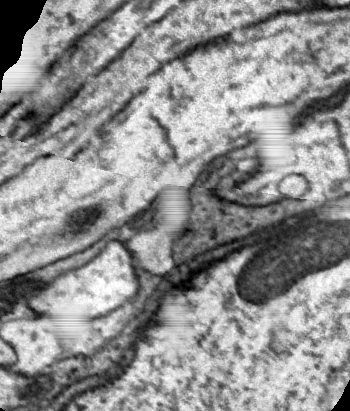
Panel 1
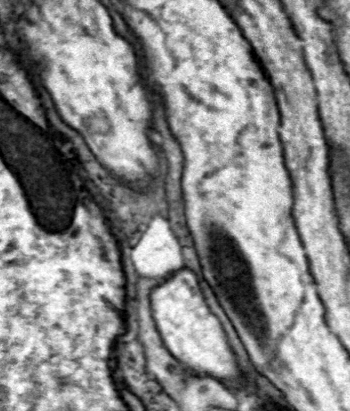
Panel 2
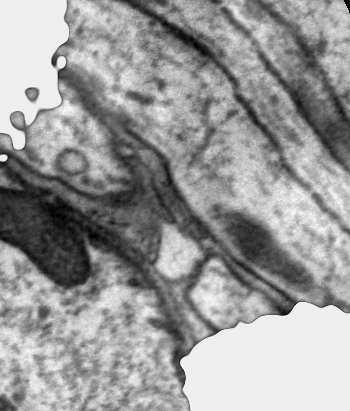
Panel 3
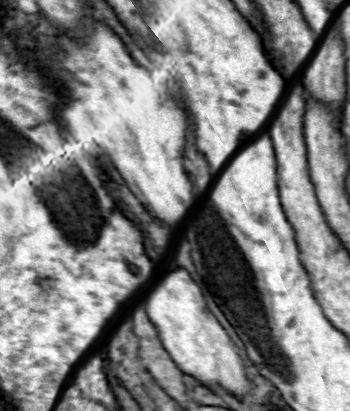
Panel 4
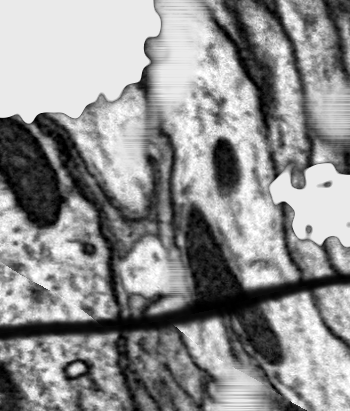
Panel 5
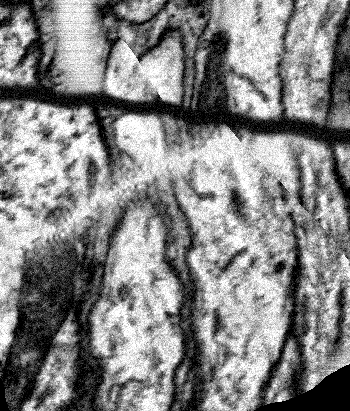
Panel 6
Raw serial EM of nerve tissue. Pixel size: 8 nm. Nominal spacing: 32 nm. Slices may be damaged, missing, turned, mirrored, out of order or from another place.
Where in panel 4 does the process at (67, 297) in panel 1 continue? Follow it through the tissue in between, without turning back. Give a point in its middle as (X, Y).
(201, 347)

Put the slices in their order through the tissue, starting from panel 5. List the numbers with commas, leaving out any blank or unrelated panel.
5, 4, 6, 2, 3, 1

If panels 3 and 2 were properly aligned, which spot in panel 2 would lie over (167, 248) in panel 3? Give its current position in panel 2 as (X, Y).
(150, 241)

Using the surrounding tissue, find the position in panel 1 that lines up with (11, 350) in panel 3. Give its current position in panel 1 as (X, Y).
(297, 377)

